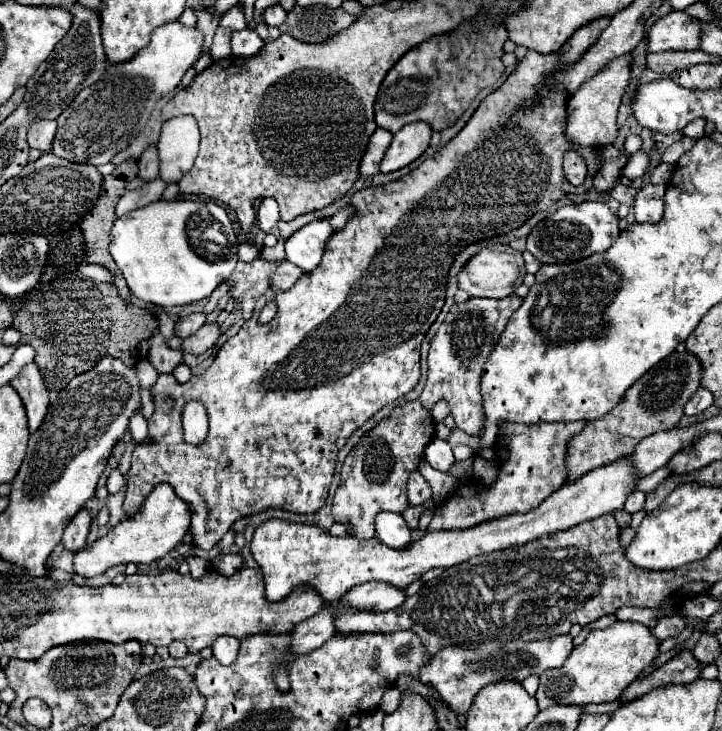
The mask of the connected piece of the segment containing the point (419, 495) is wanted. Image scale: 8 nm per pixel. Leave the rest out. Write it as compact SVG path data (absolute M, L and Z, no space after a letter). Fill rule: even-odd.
M419 471L411 473L411 477L409 477L407 497L409 497L409 505L419 505L431 497L431 485L427 483L427 479Z

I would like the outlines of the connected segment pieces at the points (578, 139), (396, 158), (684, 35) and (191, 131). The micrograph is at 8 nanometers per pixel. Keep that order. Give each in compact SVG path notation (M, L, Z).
M629 55L619 57L611 61L601 73L597 73L591 81L585 81L567 101L567 125L565 125L565 137L579 145L579 147L593 147L601 149L605 145L611 145L617 137L617 109L621 103L621 97L627 91L629 85L629 71L631 71L631 59Z
M421 121L399 129L399 133L393 135L393 141L381 161L381 173L391 173L413 163L429 147L431 135L433 129Z
M683 11L655 19L647 29L647 51L693 51L699 47L699 23Z
M181 115L163 123L159 137L159 177L165 183L177 183L191 167L199 153L199 125L195 117Z

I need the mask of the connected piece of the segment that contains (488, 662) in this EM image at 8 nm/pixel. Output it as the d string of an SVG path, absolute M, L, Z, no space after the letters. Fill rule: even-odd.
M559 635L551 639L541 639L541 641L511 641L497 645L495 641L487 641L475 647L447 647L441 649L427 665L421 669L421 681L431 681L445 703L459 713L465 713L473 697L481 687L487 683L499 681L499 679L525 679L529 675L541 675L547 669L561 667L569 653L573 651L573 639L571 635Z

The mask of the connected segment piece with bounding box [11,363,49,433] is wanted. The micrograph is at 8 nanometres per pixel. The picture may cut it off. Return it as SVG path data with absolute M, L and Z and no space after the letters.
M29 363L23 367L23 371L11 381L13 389L23 399L23 405L27 409L29 417L29 433L35 433L39 429L41 421L45 419L45 413L49 409L49 393L43 383L43 377L35 363Z

